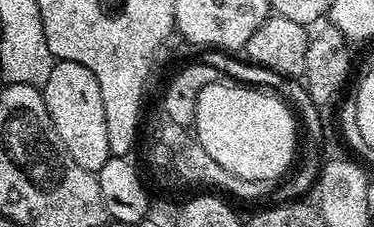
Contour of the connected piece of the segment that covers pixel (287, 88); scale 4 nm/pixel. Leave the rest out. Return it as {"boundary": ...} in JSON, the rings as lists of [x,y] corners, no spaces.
{"boundary":[[[249,61],[241,62],[242,63],[234,63],[231,65],[230,71],[235,75],[233,78],[242,85],[257,85],[259,88],[269,89],[273,94],[277,95],[279,99],[285,101],[296,116],[296,122],[300,128],[300,135],[304,140],[304,147],[307,147],[306,160],[304,160],[303,163],[301,160],[274,188],[272,192],[273,202],[281,205],[305,200],[307,198],[306,194],[309,196],[311,192],[313,192],[315,183],[318,182],[320,158],[318,159],[317,147],[322,143],[323,112],[312,101],[305,82],[299,81],[294,77],[277,75],[275,71],[270,71],[266,67],[259,67]]]}

